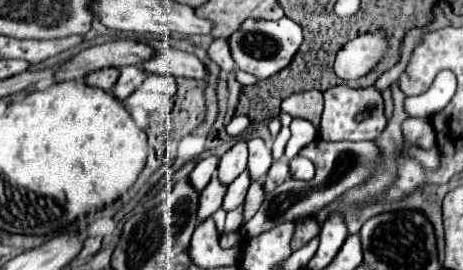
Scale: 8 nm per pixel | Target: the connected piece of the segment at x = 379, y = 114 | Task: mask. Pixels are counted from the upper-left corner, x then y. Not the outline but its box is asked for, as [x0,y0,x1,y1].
[320,85,386,141]

